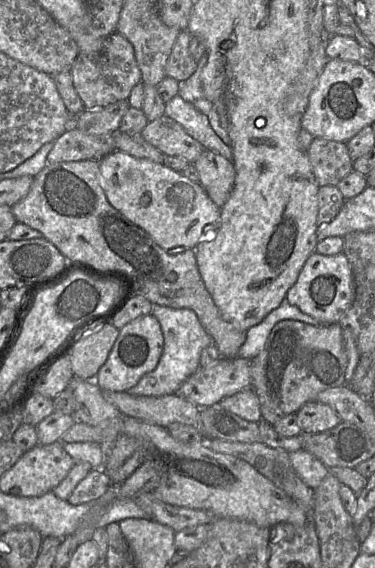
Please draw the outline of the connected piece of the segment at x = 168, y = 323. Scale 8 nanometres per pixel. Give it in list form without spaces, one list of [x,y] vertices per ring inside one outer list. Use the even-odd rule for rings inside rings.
[[[152,303],[151,314],[161,325],[164,338],[162,356],[156,368],[145,374],[127,393],[134,396],[154,397],[177,394],[181,385],[199,369],[201,353],[213,343],[213,340],[191,309],[174,309]]]

